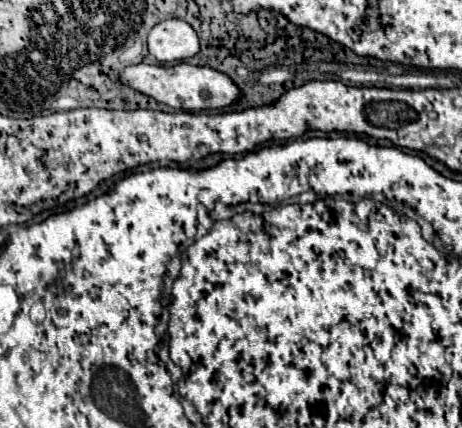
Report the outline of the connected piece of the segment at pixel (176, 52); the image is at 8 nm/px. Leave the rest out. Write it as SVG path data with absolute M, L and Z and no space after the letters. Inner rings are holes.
M170 18L168 24L156 24L150 30L148 50L158 62L180 62L200 52L200 40L188 22Z

